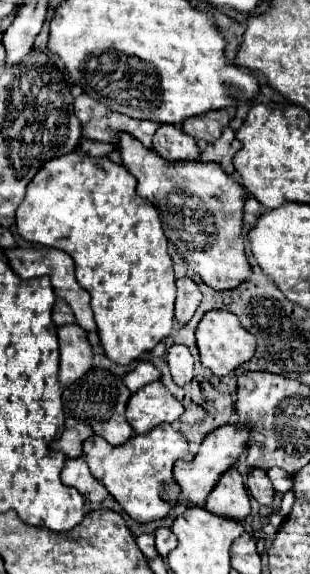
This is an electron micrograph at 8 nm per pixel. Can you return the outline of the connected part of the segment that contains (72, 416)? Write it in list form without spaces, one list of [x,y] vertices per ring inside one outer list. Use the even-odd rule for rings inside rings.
[[[91,370],[83,378],[79,378],[75,384],[67,386],[63,390],[65,430],[63,430],[63,438],[57,440],[55,448],[63,452],[67,458],[79,458],[83,454],[81,444],[89,436],[103,436],[113,446],[123,444],[133,434],[133,428],[125,420],[125,404],[129,396],[131,392],[127,390],[127,386],[119,376],[99,372],[99,370]]]

